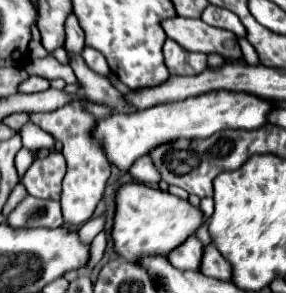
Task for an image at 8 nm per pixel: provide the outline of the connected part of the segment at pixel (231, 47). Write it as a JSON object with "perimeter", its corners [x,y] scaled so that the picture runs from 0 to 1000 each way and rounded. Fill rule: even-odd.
{"perimeter":[[[601,55],[566,75],[566,96],[587,130],[615,137],[650,171],[678,177],[762,177],[790,205],[832,205],[846,198],[839,157],[825,143],[825,116],[727,89],[699,61],[643,61],[643,55]]]}

